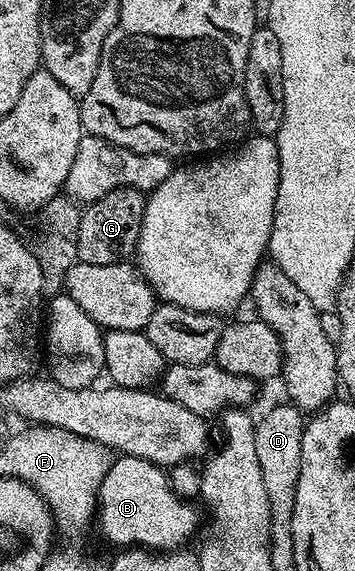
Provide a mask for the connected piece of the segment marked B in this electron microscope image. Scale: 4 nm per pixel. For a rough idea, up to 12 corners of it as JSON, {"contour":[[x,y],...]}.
{"contour":[[118,456],[101,484],[116,547],[177,551],[197,513],[162,466]]}

